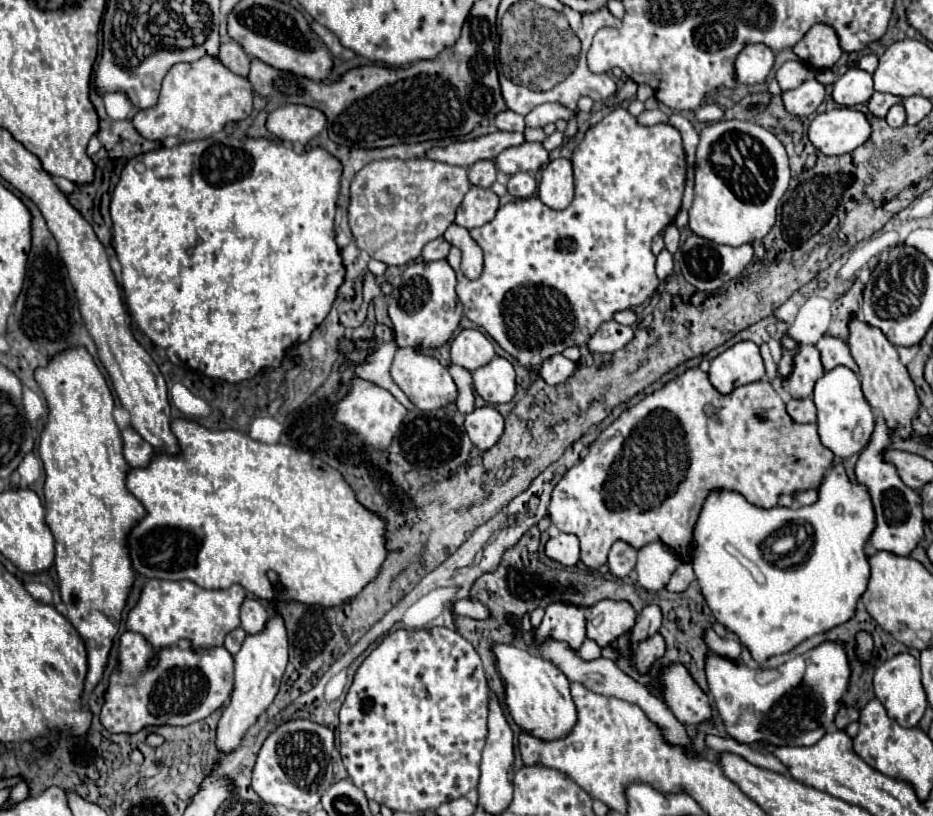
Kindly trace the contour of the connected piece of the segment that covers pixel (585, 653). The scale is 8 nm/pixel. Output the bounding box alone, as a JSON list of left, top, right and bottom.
[579,640,601,660]

